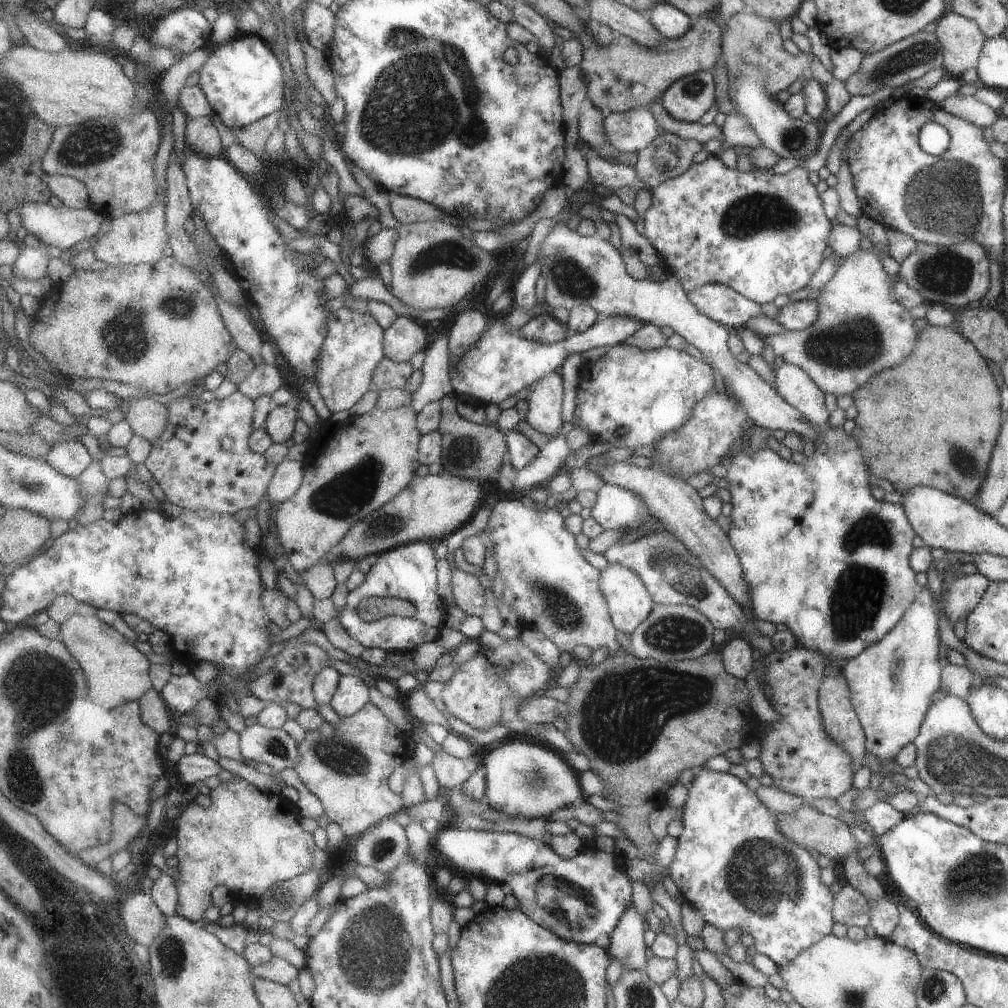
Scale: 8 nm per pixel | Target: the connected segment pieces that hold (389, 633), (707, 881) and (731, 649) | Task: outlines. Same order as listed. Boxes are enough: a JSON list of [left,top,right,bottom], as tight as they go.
[[337,540,446,653],[668,767,834,967],[723,636,753,680]]

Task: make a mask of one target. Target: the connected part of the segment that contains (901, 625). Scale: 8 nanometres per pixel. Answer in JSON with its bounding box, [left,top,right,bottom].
[840,586,941,762]

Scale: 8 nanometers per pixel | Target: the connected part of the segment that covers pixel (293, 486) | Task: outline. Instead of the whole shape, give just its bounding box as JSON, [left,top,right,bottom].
[266,459,305,504]

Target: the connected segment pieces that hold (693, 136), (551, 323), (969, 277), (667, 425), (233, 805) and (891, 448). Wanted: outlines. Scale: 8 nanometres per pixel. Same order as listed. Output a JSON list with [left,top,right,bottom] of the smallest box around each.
[[651,99,724,143],[520,313,567,344],[894,238,989,310],[570,343,715,449],[174,775,318,922],[850,324,1002,502]]

